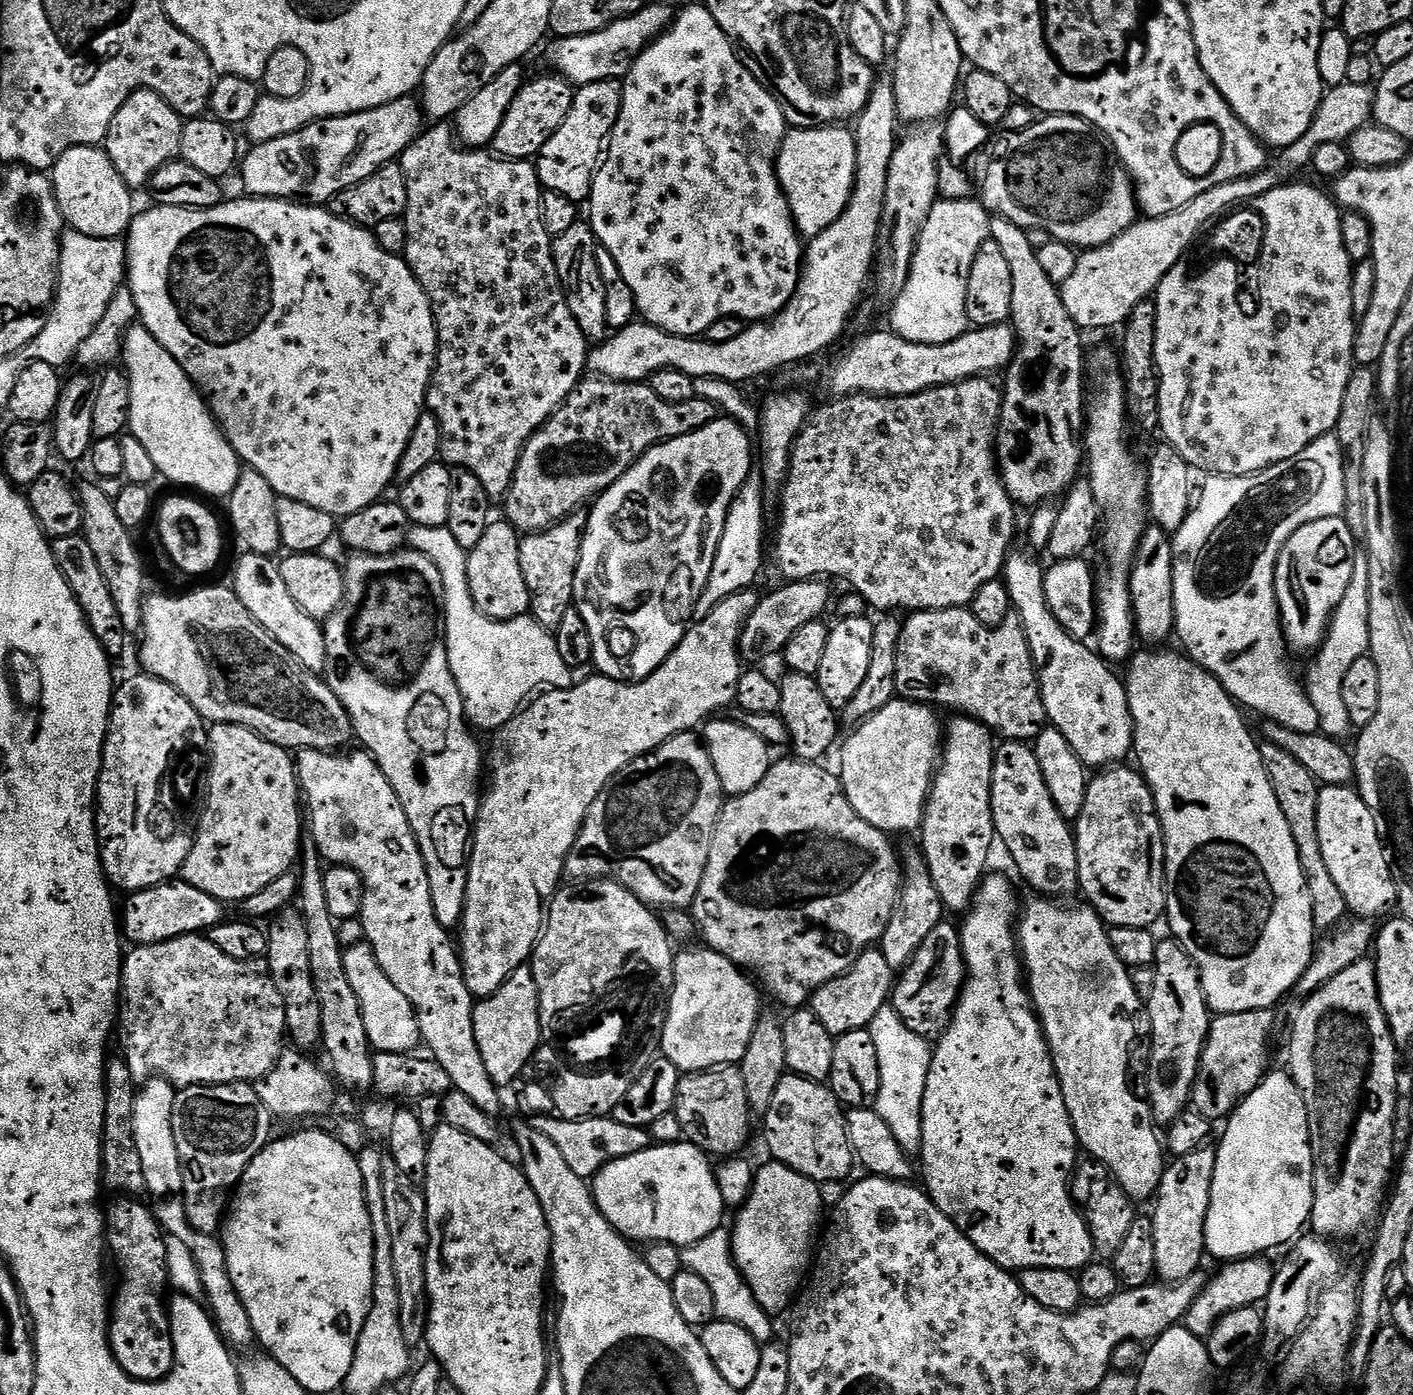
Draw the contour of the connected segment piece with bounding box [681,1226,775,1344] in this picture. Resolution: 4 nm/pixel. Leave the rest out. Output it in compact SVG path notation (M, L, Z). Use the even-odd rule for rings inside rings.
M722 1226L717 1231L712 1231L706 1238L694 1245L689 1245L681 1251L684 1267L692 1271L706 1284L714 1295L715 1314L719 1321L730 1321L743 1328L754 1337L757 1343L766 1344L773 1332L775 1324L771 1316L761 1310L757 1300L753 1296L748 1284L737 1269L732 1258L731 1231Z

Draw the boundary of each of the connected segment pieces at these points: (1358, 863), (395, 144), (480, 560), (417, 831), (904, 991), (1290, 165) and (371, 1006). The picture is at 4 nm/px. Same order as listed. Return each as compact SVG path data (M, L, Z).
M1321 787L1316 821L1318 846L1322 846L1326 870L1330 870L1330 878L1334 878L1338 890L1342 890L1349 913L1356 918L1377 918L1391 904L1393 907L1397 903L1396 881L1392 878L1392 864L1386 855L1382 828L1376 813L1366 806L1355 787Z
M403 96L401 100L365 112L313 120L312 123L299 128L297 132L261 144L252 144L249 152L247 149L243 153L238 173L240 172L241 178L244 179L244 188L248 191L245 193L249 197L290 201L299 198L316 206L324 206L342 190L370 178L370 174L374 174L382 166L399 161L401 154L420 137L425 124L426 112L421 101L412 96Z
M507 522L489 523L478 546L468 552L468 585L476 608L492 620L513 620L532 610L532 595L522 574L520 542L522 536Z
M401 550L399 552L391 552L388 556L365 556L363 554L352 554L347 557L348 568L343 569L344 573L344 601L334 610L334 614L330 614L327 620L323 621L322 627L324 629L324 641L326 642L326 650L328 651L329 661L334 665L336 664L336 677L330 680L330 687L334 695L342 702L342 706L348 711L348 717L352 720L352 731L355 739L361 740L363 747L367 749L373 760L376 761L376 765L382 770L382 774L386 774L386 778L390 782L392 789L398 794L398 798L404 804L406 810L406 818L410 822L412 832L416 835L416 841L420 847L420 853L424 859L424 865L428 871L428 881L430 882L430 898L432 899L432 905L434 906L434 914L438 918L438 922L449 930L455 929L459 925L460 917L464 915L464 895L466 894L466 882L468 881L468 857L470 855L470 845L474 835L474 829L476 826L476 815L480 812L480 801L482 799L482 784L480 788L480 775L485 775L486 772L486 756L482 751L480 753L480 744L475 740L473 729L470 727L465 714L464 703L462 702L462 694L458 690L456 685L456 679L454 674L450 670L450 662L448 661L448 643L446 642L446 626L444 625L444 583L442 582L442 574L438 570L438 566L434 566L434 562L426 554L421 552L413 552L411 550Z
M941 922L934 926L934 930L930 930L926 942L918 946L911 960L899 973L890 997L890 1006L898 1018L902 1018L904 1025L914 1030L914 1034L925 1038L936 1038L948 1031L952 1013L964 990L966 969L964 951L960 949L960 934L955 923L948 923Z
M1346 83L1328 88L1324 97L1320 99L1320 109L1317 110L1316 116L1310 122L1310 130L1306 130L1306 134L1302 134L1302 138L1298 138L1298 142L1283 149L1281 156L1284 157L1281 158L1280 164L1274 165L1275 163L1273 163L1271 166L1266 166L1261 172L1255 172L1246 178L1222 182L1218 186L1198 194L1198 198L1186 202L1186 206L1165 216L1153 215L1151 218L1137 219L1136 223L1131 224L1122 235L1114 238L1110 243L1103 244L1100 248L1081 251L1077 255L1076 268L1070 274L1070 278L1066 278L1066 282L1059 285L1062 302L1077 328L1087 330L1087 328L1112 328L1115 324L1123 325L1127 321L1128 315L1134 310L1134 306L1149 299L1162 282L1164 275L1184 257L1192 240L1200 233L1200 227L1205 222L1218 214L1228 212L1238 202L1250 202L1250 198L1258 198L1270 190L1279 188L1281 184L1291 181L1293 179L1292 172L1298 171L1299 168L1307 169L1311 165L1312 155L1314 150L1318 150L1318 146L1326 146L1326 142L1344 144L1357 130L1373 119L1372 107L1375 101L1376 93L1372 84Z
M366 942L359 943L352 947L349 945L345 949L343 966L350 986L358 995L359 1004L362 1006L363 1025L366 1026L368 1043L377 1053L411 1053L422 1042L416 1011L410 1006L409 999L390 982L390 978L378 965L373 948Z

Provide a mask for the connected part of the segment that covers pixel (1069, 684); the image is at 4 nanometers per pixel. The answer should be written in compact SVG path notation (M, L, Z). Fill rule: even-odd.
M1009 555L1004 564L1002 579L1008 587L1008 597L1012 600L1012 608L1018 617L1028 645L1032 651L1032 660L1038 669L1040 681L1040 699L1044 702L1044 709L1048 715L1051 727L1056 728L1070 742L1074 754L1089 770L1104 770L1109 766L1119 765L1129 759L1134 748L1132 735L1132 715L1128 709L1128 690L1123 679L1120 680L1111 672L1109 665L1095 651L1087 647L1087 643L1075 640L1064 627L1054 618L1054 614L1048 608L1046 594L1044 593L1045 569L1040 568L1036 560L1028 556Z

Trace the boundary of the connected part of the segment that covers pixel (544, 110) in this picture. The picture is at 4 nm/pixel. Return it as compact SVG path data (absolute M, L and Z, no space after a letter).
M559 74L540 76L537 80L529 79L518 90L510 110L506 110L506 118L502 118L502 126L498 126L498 134L494 134L490 145L495 155L506 160L527 160L539 156L542 146L566 122L566 114L570 114L570 106L576 97L576 88L571 80Z

